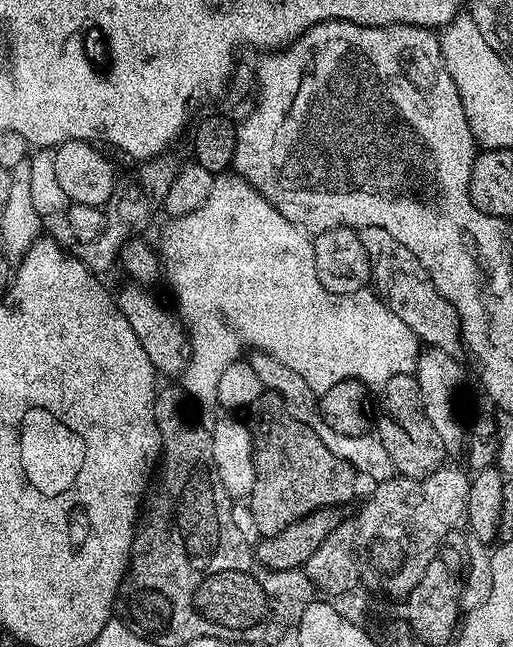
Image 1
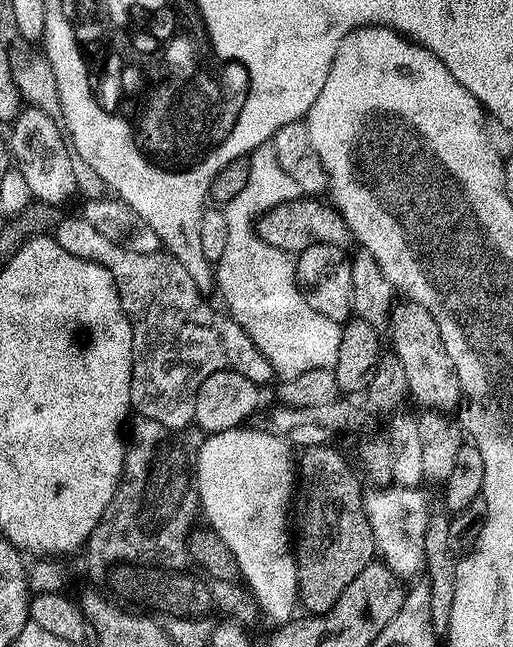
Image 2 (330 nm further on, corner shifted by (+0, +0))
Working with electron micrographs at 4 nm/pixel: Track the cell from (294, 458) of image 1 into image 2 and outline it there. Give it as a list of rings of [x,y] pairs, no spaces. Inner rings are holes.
[[[315,444],[312,448],[303,449],[298,456],[298,491],[294,496],[294,551],[296,553],[298,594],[300,595],[298,604],[305,613],[313,616],[325,616],[334,606],[334,602],[338,602],[338,598],[342,598],[342,590],[346,590],[346,586],[350,586],[350,582],[354,582],[354,578],[358,578],[358,574],[362,574],[362,570],[366,570],[366,566],[373,563],[374,557],[377,555],[374,534],[370,530],[370,522],[364,509],[364,492],[362,487],[360,488],[360,482],[352,473],[352,468],[348,465],[347,460],[338,449],[332,447],[328,444]]]

